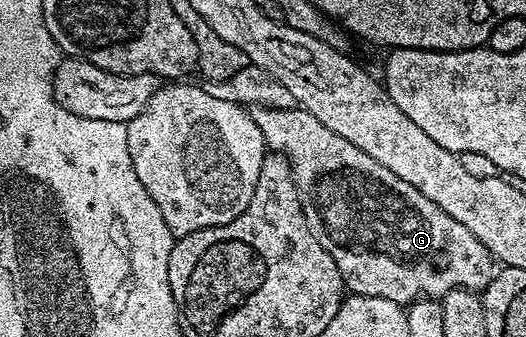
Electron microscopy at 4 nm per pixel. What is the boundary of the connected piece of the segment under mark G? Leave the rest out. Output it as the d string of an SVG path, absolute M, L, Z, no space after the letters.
M302 107L258 108L252 112L258 130L262 130L265 145L273 153L288 157L292 167L292 184L298 190L302 210L306 214L306 226L314 234L317 245L334 258L345 289L357 296L386 298L390 302L407 306L413 300L443 298L455 288L483 290L493 275L493 257L488 248L462 226L446 210L434 206L426 194L414 190L410 182L402 182L394 170L386 170L382 162L374 162L370 154L358 150L346 138L326 130L314 114Z

